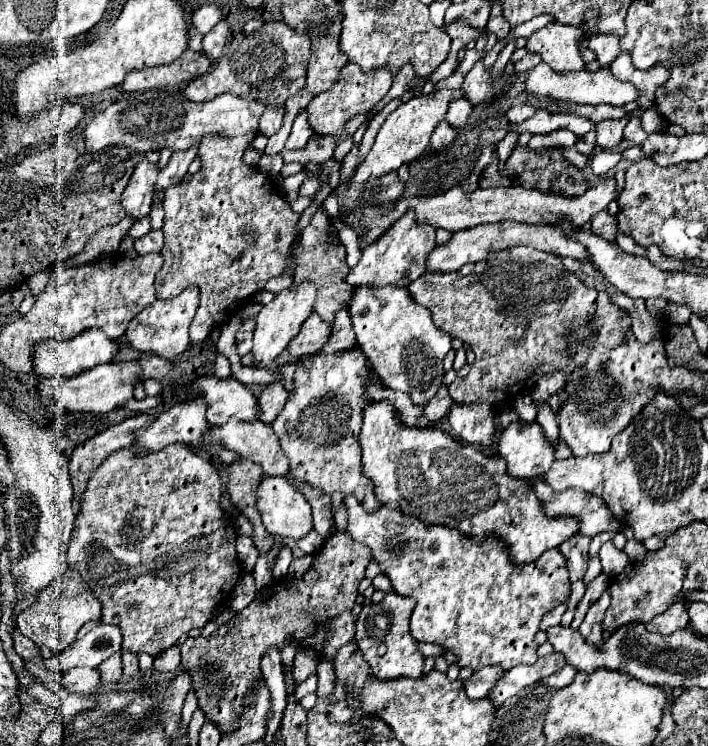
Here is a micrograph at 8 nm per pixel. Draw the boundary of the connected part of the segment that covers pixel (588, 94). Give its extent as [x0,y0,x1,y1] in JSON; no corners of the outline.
[525,62,639,106]

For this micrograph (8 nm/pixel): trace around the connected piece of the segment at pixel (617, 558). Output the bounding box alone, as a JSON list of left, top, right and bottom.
[599,542,629,576]

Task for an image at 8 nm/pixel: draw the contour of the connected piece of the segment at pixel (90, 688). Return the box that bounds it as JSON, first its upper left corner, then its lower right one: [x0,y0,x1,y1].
[63,668,99,694]

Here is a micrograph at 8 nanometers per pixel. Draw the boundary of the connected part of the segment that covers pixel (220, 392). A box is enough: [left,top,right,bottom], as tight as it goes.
[187,378,259,426]

